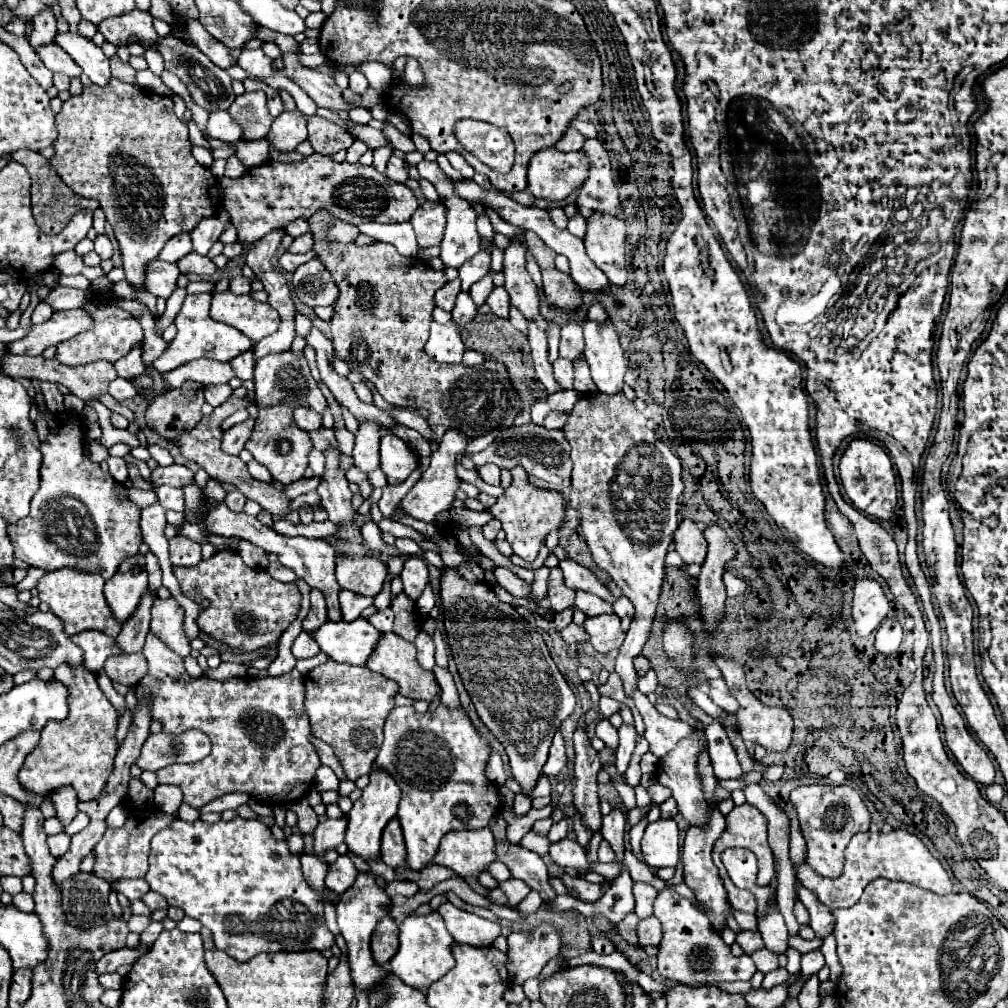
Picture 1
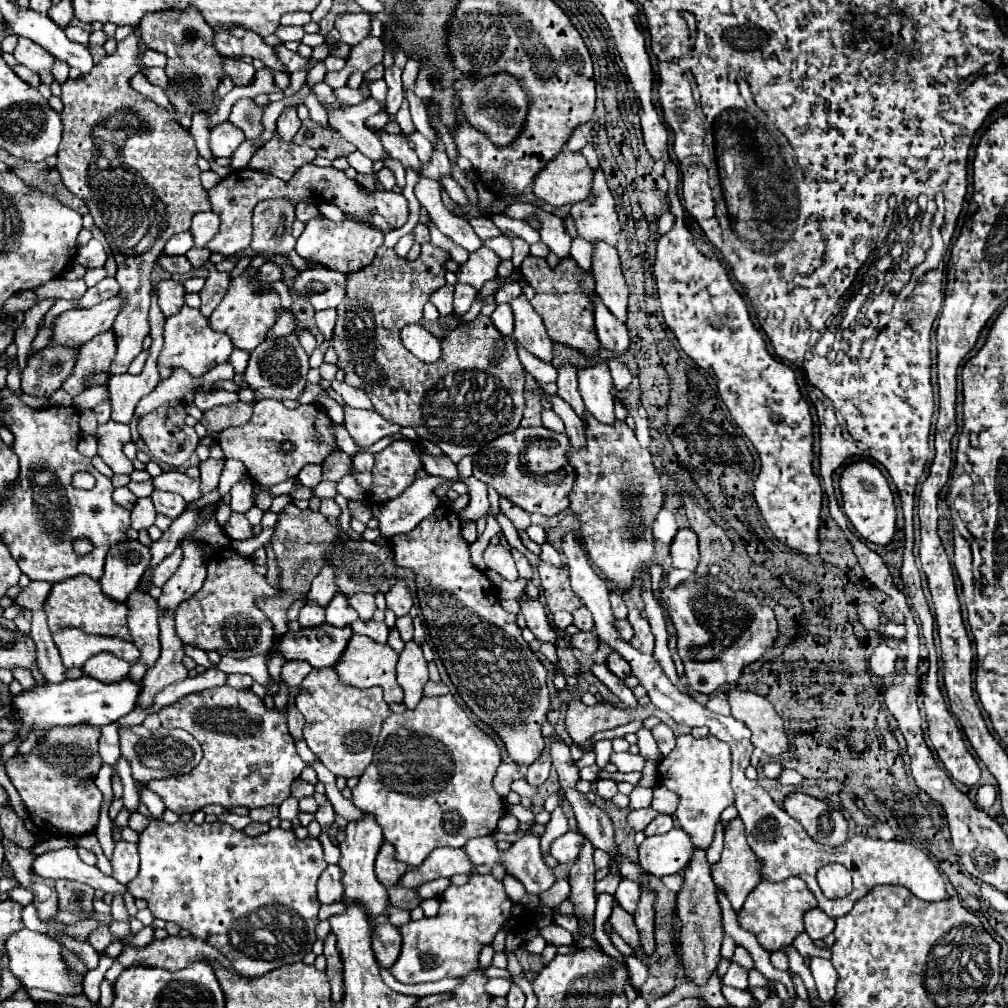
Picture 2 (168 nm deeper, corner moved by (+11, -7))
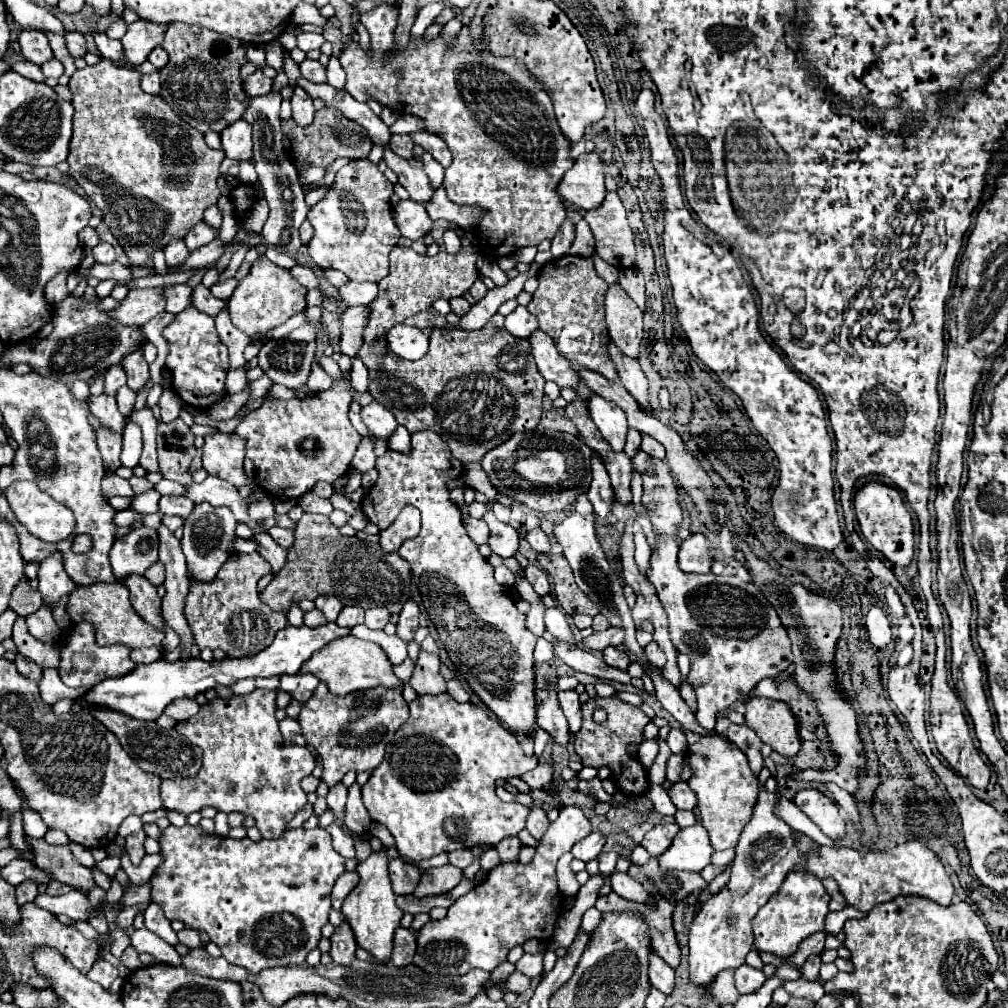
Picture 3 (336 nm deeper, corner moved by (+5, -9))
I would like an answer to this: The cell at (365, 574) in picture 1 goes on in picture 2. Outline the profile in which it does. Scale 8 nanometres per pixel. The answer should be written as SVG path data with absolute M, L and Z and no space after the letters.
M355 593L355 595L351 595L349 597L349 605L359 613L359 617L361 619L371 619L371 615L373 615L373 611L377 609L375 607L375 599L373 599L373 595L369 595L369 593Z

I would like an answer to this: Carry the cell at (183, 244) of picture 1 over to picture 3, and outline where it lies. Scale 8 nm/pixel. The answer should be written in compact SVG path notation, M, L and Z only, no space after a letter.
M205 221L197 223L185 237L185 243L187 243L187 249L189 251L195 251L195 247L203 247L207 245L209 241L213 241L215 237L219 235L219 229L213 229L211 225L207 225Z

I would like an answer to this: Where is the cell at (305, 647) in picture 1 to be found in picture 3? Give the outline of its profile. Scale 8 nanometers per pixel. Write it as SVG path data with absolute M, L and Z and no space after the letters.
M283 675L281 677L281 689L287 691L299 703L305 703L313 695L317 685L319 685L319 679L315 679L313 675Z

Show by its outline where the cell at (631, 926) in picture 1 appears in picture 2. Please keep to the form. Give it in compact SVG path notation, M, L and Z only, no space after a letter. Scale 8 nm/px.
M635 955L625 957L625 963L627 963L627 967L629 967L633 987L635 987L635 989L641 989L641 985L643 985L645 979L647 979L647 967L645 967L645 965L641 963L641 959L635 957Z

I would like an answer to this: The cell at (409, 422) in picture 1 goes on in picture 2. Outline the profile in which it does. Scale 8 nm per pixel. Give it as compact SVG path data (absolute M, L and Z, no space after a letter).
M333 381L331 387L343 397L343 401L345 401L349 407L366 410L373 409L373 404L362 389L351 387L351 385L347 385L345 381L341 381L341 383L339 383L339 381Z

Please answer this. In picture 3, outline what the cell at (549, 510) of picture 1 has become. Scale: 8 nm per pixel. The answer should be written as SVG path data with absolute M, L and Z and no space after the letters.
M529 565L525 569L525 577L533 585L533 589L537 591L539 597L551 595L551 583L549 583L549 577L547 577L547 573L543 569L539 569L537 565Z

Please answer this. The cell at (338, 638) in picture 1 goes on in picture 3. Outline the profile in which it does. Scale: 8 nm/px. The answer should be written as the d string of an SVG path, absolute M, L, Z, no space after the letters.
M325 623L321 627L307 627L307 625L287 625L283 631L277 633L271 647L265 647L257 655L251 657L225 657L221 661L207 663L201 657L189 657L179 661L165 661L159 659L151 665L137 665L131 673L119 677L119 679L105 679L103 683L95 685L83 699L91 703L99 703L101 707L111 707L113 711L121 711L125 715L131 715L135 719L155 721L161 717L165 707L181 697L195 699L199 693L205 693L207 689L217 689L219 685L231 687L239 679L257 679L257 677L273 677L273 675L295 675L299 667L321 647L327 643L349 635L347 627L339 627L337 623Z

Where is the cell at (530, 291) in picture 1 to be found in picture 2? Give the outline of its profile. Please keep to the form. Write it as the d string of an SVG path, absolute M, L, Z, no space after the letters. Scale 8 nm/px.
M519 295L517 299L509 301L511 309L513 309L513 317L515 317L515 329L513 329L513 337L517 341L521 341L521 345L533 353L535 357L543 359L543 361L551 361L551 347L553 341L549 339L545 325L541 321L541 317L537 315L537 311L529 305L529 299L525 295Z

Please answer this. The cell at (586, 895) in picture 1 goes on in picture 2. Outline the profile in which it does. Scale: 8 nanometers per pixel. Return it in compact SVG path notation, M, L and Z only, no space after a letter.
M607 875L603 881L597 881L595 883L595 893L599 895L599 893L615 893L615 889L617 889L617 885L619 885L619 877L615 877L615 875Z

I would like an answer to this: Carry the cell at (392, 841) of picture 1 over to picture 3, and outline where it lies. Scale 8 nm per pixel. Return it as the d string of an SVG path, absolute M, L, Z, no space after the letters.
M391 859L389 875L391 875L395 895L411 895L415 891L415 887L419 885L421 869L417 869L415 865L409 865L401 859Z

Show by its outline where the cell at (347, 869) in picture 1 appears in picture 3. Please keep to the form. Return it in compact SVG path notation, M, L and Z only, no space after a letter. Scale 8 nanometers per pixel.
M345 871L345 873L337 879L337 883L335 883L335 887L333 887L333 909L337 909L337 911L341 909L345 897L357 887L357 883L359 883L359 873L355 875L355 871Z

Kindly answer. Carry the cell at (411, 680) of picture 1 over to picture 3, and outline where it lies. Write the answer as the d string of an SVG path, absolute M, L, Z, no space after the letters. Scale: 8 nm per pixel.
M353 635L335 639L335 643L329 643L327 647L315 651L307 663L299 669L299 675L311 673L319 681L327 685L327 689L333 695L347 695L351 691L369 689L369 687L397 687L401 681L395 677L391 663L387 663L387 657L383 655L383 649L379 649L375 643L367 643L361 639L355 639Z

